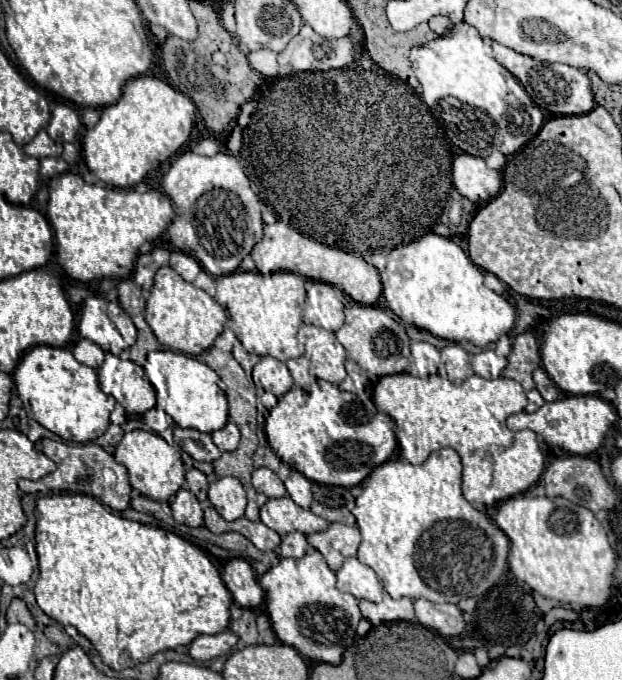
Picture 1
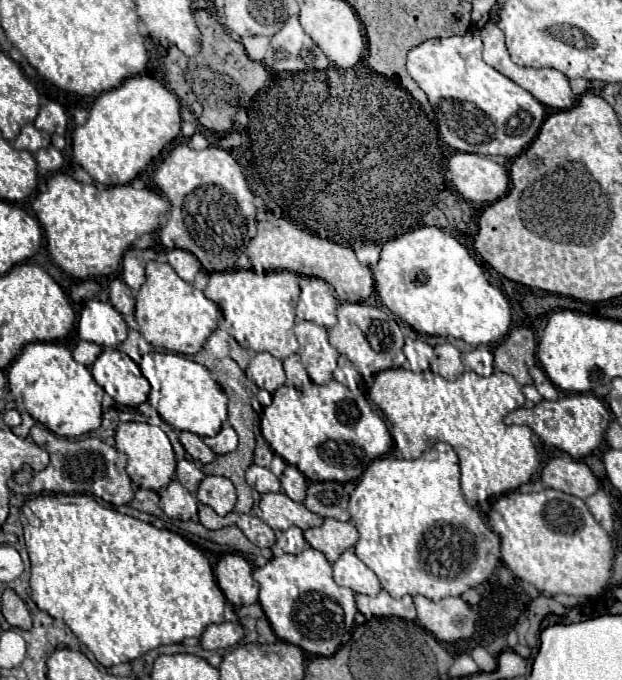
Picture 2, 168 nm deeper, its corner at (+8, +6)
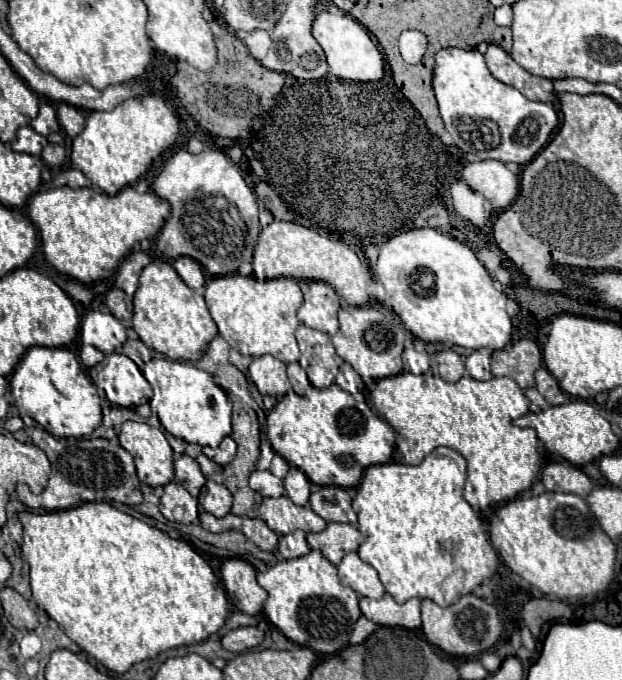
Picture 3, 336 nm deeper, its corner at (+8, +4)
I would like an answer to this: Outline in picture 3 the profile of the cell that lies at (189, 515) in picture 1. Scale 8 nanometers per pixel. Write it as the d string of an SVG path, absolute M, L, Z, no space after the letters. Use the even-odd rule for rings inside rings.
M170 482L164 486L164 494L160 498L160 512L170 522L192 524L198 522L198 500L190 496L190 492L178 482Z

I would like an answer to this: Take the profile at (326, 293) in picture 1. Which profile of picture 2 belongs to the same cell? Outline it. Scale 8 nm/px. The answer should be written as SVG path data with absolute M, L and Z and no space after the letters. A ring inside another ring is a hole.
M300 278L300 300L296 306L296 318L308 320L324 328L332 328L336 324L336 298L334 290L328 282L320 278Z

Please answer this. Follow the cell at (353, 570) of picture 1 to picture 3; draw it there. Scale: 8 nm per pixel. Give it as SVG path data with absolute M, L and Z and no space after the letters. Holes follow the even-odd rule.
M350 552L342 558L342 562L338 564L338 578L344 586L366 598L382 598L386 592L378 578L378 572L370 564L362 562L356 552Z

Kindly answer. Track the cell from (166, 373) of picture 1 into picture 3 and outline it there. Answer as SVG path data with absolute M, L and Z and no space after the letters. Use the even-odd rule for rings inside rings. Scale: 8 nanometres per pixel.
M153 358L142 371L153 396L149 400L151 412L160 418L160 424L184 442L216 448L226 436L232 434L232 404L226 392L214 384L212 376L194 364L176 362L168 358Z

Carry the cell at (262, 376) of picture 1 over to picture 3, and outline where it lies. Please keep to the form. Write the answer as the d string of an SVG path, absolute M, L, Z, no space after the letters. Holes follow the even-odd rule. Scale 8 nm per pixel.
M270 354L254 358L248 376L262 396L268 394L280 398L290 390L290 382L286 378L286 364Z

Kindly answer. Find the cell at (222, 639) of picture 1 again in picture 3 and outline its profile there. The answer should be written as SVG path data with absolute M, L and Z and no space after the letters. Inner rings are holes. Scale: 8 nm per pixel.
M246 626L246 628L236 628L236 630L228 630L222 634L220 642L226 650L230 652L244 652L248 648L258 646L264 640L264 632L260 628L254 626Z

